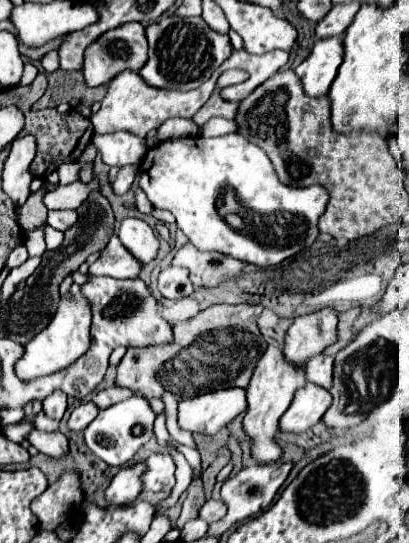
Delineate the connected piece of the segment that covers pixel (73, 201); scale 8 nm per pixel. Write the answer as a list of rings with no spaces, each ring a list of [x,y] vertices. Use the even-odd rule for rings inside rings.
[[[95,178],[91,184],[73,182],[69,186],[57,186],[53,190],[49,188],[43,196],[43,204],[47,206],[47,210],[77,210],[91,190],[97,190]]]

